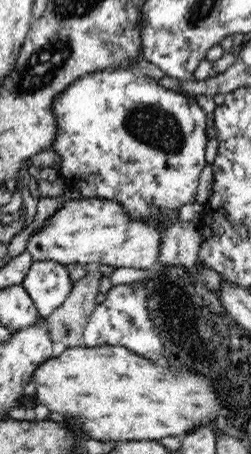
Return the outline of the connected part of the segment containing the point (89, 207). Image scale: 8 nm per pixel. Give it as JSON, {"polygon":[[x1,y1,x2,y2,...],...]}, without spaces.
{"polygon":[[84,198,81,201,64,200,57,213,53,213,47,221,45,227,39,233,31,234,27,243,26,251,31,254,33,262,53,261,63,266,71,263,79,263,85,266,89,263,100,263,114,268,133,268,137,270,150,269,159,257,160,241,165,228,161,226,165,220,156,218,153,220,133,220,127,216,123,206,117,202,107,199]]}

